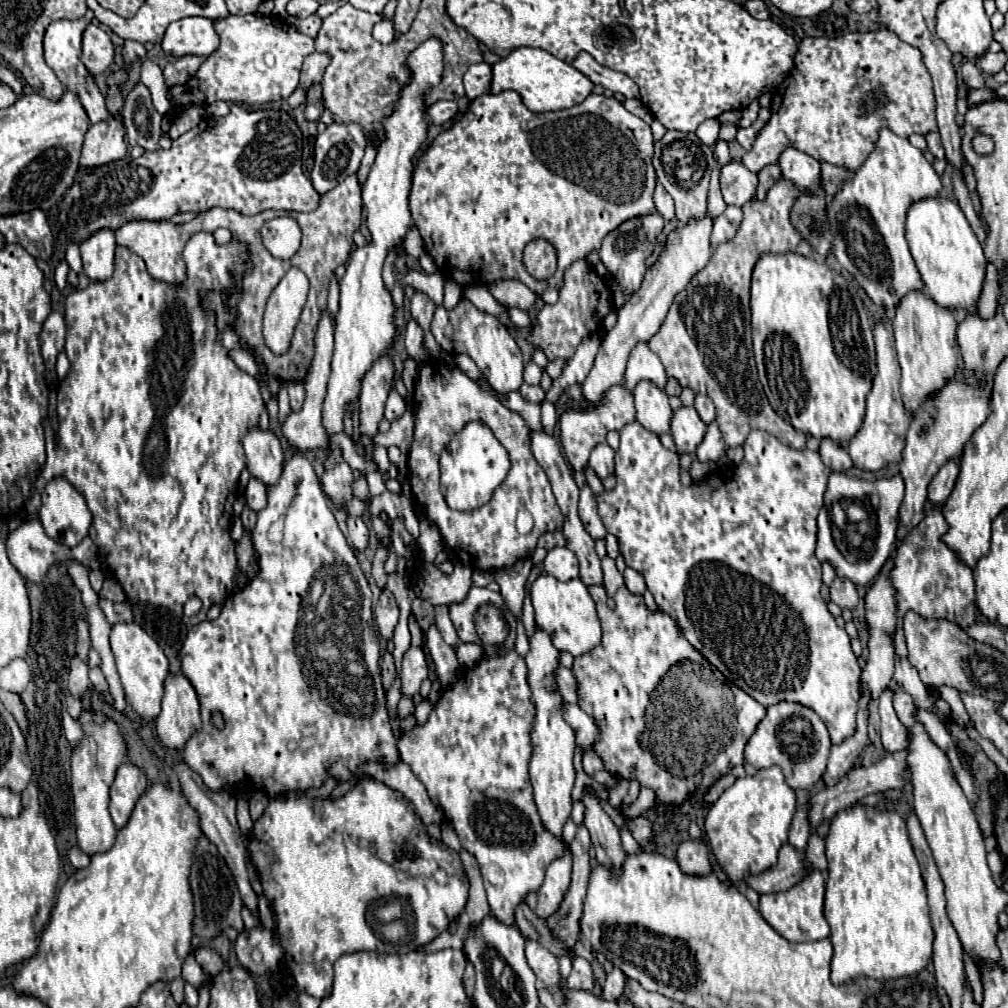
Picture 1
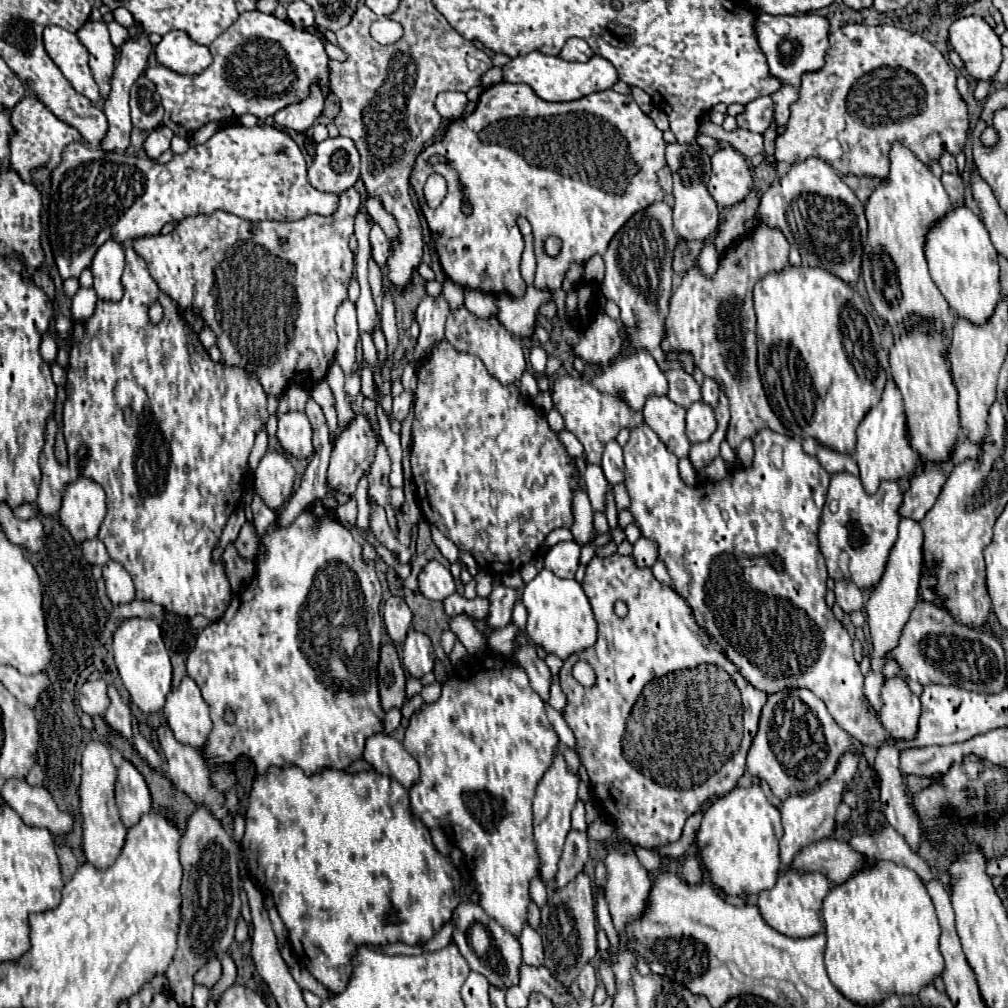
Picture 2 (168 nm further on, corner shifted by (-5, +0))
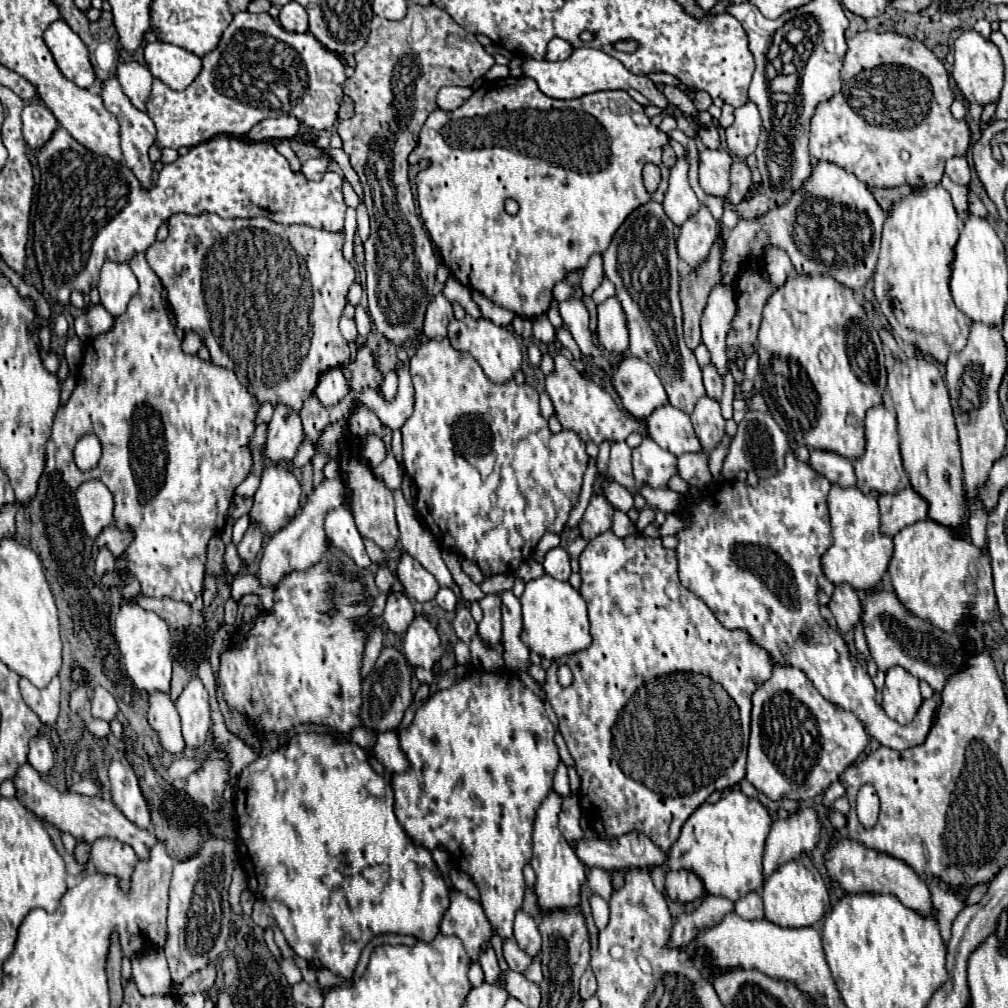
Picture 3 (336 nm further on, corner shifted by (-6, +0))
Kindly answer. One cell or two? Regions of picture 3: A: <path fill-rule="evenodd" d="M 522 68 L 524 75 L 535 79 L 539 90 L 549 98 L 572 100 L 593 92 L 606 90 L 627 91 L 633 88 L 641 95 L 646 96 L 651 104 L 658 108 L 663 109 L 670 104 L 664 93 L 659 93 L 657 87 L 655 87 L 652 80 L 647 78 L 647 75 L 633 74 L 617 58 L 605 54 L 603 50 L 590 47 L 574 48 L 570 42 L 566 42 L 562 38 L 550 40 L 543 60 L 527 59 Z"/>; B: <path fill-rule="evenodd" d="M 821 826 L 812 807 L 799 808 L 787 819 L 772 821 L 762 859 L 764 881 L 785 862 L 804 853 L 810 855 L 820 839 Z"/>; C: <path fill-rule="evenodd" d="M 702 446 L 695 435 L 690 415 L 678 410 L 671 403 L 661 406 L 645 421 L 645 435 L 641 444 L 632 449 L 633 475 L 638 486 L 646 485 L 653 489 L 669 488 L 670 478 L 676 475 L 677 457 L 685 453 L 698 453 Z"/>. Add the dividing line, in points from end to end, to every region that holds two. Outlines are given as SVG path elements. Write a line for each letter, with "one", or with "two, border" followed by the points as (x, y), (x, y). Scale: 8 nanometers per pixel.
A: two, border (574, 48), (565, 59), (543, 59)
B: one
C: two, border (645, 434), (661, 447), (676, 457)

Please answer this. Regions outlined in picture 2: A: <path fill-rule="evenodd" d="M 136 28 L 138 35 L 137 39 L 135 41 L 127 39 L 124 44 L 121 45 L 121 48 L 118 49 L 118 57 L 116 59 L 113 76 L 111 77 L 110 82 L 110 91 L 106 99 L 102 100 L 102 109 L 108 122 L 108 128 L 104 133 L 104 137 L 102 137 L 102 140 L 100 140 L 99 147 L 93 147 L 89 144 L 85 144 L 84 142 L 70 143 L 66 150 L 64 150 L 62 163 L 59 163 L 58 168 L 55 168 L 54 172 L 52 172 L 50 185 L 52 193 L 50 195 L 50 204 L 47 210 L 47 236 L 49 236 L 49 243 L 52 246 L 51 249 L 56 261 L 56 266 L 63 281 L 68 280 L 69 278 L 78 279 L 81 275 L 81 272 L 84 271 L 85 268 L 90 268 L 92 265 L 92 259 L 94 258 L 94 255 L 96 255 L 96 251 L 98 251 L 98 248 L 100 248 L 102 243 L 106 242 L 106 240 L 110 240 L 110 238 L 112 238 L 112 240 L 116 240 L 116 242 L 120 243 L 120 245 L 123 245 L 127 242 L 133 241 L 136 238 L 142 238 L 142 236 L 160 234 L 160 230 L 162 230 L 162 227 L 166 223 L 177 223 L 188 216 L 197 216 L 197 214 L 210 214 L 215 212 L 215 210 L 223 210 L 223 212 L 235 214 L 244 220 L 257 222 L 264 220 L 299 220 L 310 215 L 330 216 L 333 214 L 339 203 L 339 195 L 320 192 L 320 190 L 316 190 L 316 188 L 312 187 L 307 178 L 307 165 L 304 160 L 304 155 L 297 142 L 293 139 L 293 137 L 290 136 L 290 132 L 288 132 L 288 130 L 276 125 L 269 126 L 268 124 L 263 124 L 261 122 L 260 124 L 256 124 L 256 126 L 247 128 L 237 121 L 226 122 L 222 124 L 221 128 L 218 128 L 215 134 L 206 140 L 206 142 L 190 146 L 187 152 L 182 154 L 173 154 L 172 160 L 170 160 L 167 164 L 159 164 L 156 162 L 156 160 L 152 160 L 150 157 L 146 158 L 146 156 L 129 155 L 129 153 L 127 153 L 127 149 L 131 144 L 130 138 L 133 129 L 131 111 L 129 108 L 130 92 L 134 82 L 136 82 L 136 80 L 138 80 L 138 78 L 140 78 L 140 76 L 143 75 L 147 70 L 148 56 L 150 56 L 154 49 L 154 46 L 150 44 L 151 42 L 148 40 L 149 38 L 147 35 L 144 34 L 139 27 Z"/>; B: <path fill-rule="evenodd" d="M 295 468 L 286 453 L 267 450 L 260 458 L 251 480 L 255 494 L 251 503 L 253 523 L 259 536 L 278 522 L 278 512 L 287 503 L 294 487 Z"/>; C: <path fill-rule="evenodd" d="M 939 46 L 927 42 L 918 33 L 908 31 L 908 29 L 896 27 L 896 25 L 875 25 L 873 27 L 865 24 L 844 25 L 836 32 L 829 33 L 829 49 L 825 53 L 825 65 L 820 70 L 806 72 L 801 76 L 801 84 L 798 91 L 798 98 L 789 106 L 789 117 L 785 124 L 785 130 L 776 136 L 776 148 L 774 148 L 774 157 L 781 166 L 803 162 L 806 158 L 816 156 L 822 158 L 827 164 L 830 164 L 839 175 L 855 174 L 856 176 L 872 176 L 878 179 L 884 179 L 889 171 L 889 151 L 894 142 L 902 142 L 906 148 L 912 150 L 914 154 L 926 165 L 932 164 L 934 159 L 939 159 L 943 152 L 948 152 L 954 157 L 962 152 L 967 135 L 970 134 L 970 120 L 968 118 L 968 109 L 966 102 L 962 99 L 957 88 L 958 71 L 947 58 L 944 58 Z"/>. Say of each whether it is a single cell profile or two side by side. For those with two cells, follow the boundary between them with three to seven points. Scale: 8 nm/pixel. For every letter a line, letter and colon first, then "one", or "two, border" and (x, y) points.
A: two, border (98, 147), (104, 151), (126, 151)
B: two, border (255, 493), (271, 509), (277, 512)
C: one

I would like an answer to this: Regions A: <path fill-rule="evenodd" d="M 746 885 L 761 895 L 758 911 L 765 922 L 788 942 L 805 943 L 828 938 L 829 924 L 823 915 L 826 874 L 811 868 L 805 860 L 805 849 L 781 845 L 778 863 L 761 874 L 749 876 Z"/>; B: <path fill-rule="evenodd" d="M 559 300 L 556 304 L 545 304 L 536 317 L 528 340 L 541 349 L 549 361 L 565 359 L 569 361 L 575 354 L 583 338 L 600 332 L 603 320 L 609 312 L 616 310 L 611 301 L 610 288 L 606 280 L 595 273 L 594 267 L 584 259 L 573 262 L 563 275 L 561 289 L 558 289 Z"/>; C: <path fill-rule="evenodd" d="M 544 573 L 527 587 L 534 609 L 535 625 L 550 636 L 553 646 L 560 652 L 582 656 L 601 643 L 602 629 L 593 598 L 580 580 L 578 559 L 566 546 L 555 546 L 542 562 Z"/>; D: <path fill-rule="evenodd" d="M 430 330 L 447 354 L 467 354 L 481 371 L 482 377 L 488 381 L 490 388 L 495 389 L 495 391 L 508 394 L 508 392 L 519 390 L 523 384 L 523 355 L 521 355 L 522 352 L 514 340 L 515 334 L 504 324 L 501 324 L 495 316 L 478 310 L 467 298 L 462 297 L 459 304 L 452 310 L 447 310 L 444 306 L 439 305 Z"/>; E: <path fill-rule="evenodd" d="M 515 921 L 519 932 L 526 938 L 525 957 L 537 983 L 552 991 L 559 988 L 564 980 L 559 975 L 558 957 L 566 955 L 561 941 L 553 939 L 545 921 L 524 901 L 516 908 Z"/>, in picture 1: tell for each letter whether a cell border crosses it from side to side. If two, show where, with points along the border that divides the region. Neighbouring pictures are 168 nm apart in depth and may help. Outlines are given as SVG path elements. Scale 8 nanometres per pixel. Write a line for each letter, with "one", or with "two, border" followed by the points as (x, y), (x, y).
A: two, border (814, 870), (787, 889), (761, 895)
B: one
C: two, border (544, 573), (550, 573), (563, 581), (572, 577), (579, 577)
D: one
E: two, border (526, 939), (538, 941), (557, 957)

